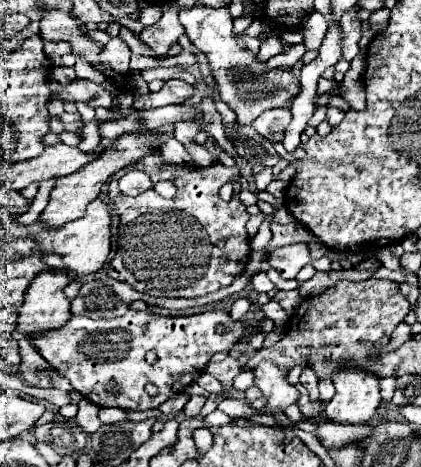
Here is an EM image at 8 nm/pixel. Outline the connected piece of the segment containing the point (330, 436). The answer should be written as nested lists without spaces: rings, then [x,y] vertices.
[[[380,408],[376,418],[368,424],[368,426],[344,426],[344,424],[332,424],[332,422],[324,422],[324,424],[318,424],[318,430],[316,430],[316,436],[320,440],[322,446],[330,446],[330,448],[340,448],[340,446],[346,446],[348,442],[354,442],[354,440],[360,440],[368,434],[370,426],[384,420],[386,416],[386,408]]]

